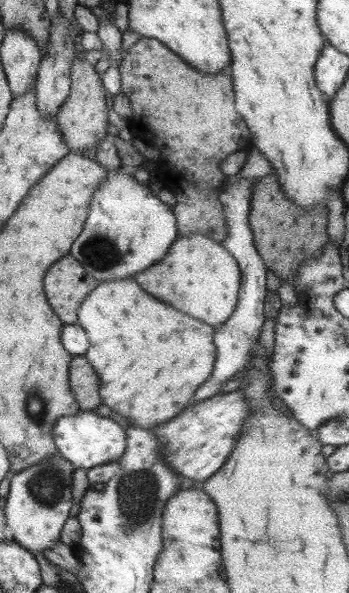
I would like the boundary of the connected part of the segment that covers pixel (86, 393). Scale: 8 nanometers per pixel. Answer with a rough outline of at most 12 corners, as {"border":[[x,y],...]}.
{"border":[[84,355],[70,360],[68,384],[81,411],[101,404],[98,376]]}

